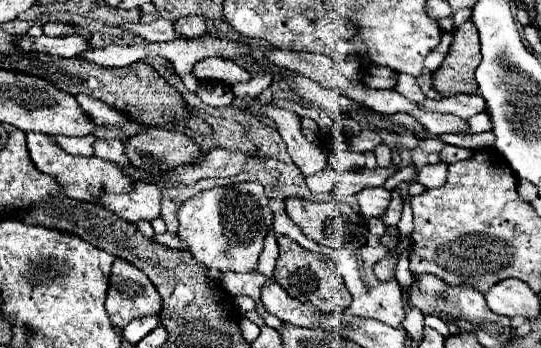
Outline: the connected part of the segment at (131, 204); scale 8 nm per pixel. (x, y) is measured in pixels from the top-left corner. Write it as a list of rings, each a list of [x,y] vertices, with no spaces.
[[[135,182],[131,192],[115,194],[115,192],[103,192],[93,202],[107,208],[109,212],[117,214],[119,218],[137,224],[139,220],[155,220],[159,218],[159,200],[161,192],[157,184],[151,182]]]

